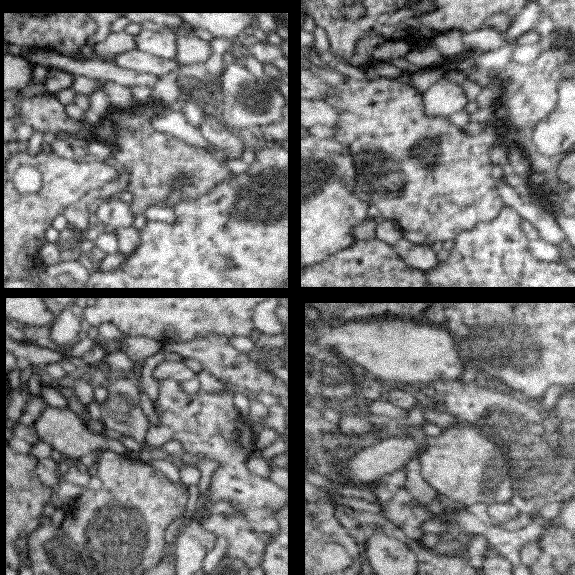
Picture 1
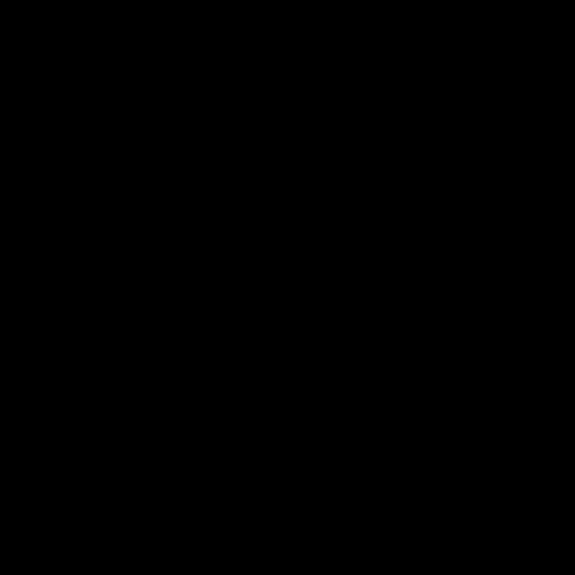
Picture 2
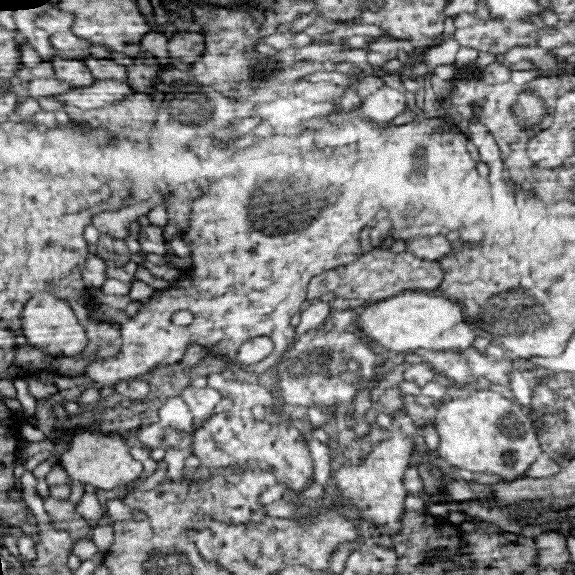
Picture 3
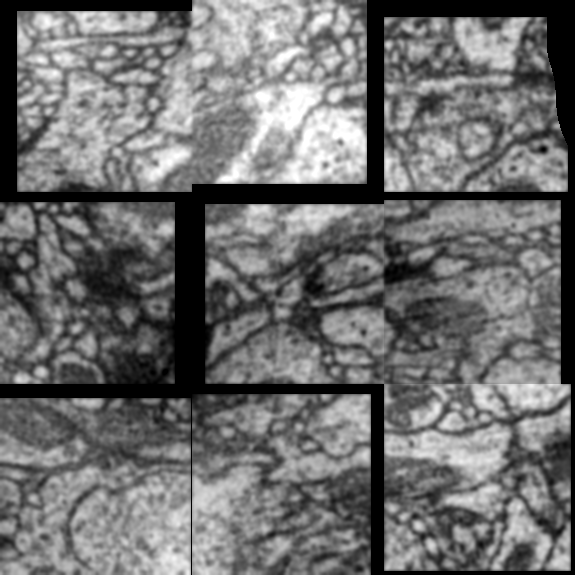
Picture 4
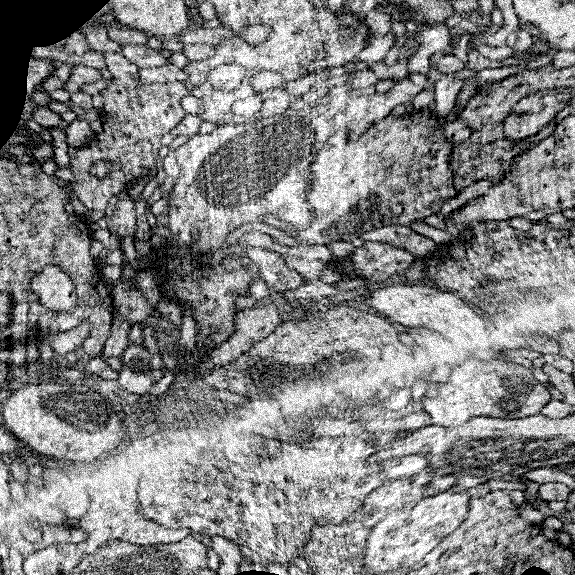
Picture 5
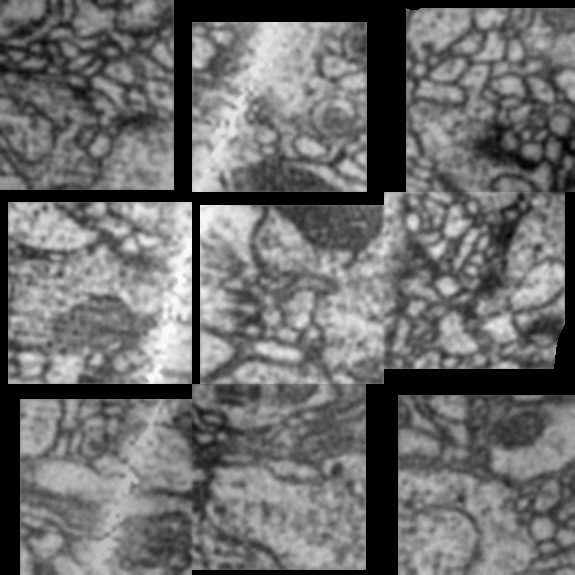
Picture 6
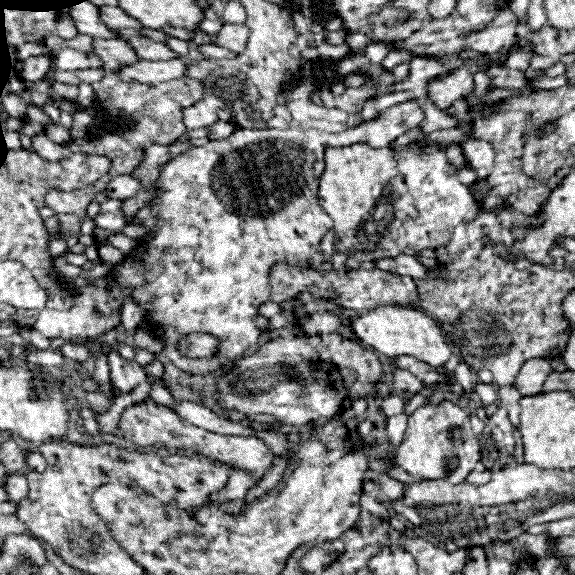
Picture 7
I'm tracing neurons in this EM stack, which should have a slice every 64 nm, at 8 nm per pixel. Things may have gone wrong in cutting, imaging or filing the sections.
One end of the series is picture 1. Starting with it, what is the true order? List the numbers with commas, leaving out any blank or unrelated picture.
1, 3, 7, 6, 5, 4

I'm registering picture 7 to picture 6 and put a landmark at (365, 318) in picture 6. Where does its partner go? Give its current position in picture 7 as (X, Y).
(211, 289)

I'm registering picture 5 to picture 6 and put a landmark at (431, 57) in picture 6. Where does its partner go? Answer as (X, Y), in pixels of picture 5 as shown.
(161, 43)

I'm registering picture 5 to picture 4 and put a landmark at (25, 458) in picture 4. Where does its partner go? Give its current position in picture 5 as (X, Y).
(77, 446)

